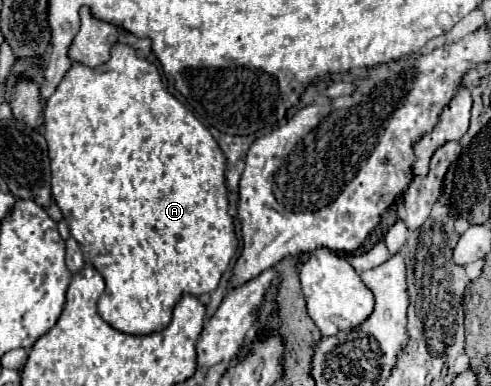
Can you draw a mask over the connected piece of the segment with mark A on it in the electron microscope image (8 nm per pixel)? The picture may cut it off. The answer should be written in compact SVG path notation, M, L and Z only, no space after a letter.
M117 43L111 49L111 59L99 67L83 67L81 63L73 65L63 81L57 85L55 93L47 99L45 107L45 139L49 145L49 159L51 159L51 191L53 199L59 205L63 219L69 225L71 237L77 239L81 245L83 257L89 265L93 265L105 279L105 293L99 299L99 315L117 331L127 335L151 335L163 331L171 323L171 313L177 301L183 295L199 297L203 293L215 291L221 281L223 271L227 269L231 257L237 251L237 235L235 223L229 215L229 197L225 187L225 155L213 135L197 119L195 115L185 109L161 83L161 75L157 67L145 59L133 55L129 45Z

